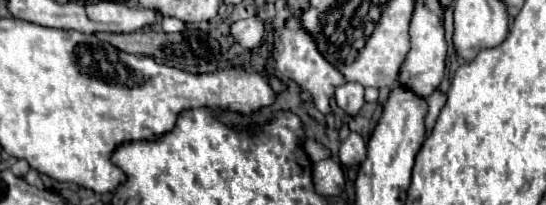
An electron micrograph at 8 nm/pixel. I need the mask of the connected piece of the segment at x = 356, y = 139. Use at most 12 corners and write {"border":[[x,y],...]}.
{"border":[[351,133],[339,147],[345,167],[363,163],[367,147],[359,133]]}

